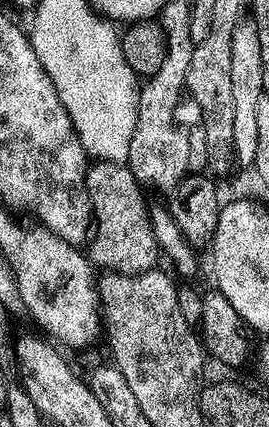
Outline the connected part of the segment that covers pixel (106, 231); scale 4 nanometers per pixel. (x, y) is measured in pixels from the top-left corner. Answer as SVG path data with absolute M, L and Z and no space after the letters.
M96 160L87 171L87 188L97 222L89 241L92 258L95 256L107 265L143 265L147 257L160 256L161 250L155 244L155 232L151 226L149 205L143 202L144 190L126 164Z

